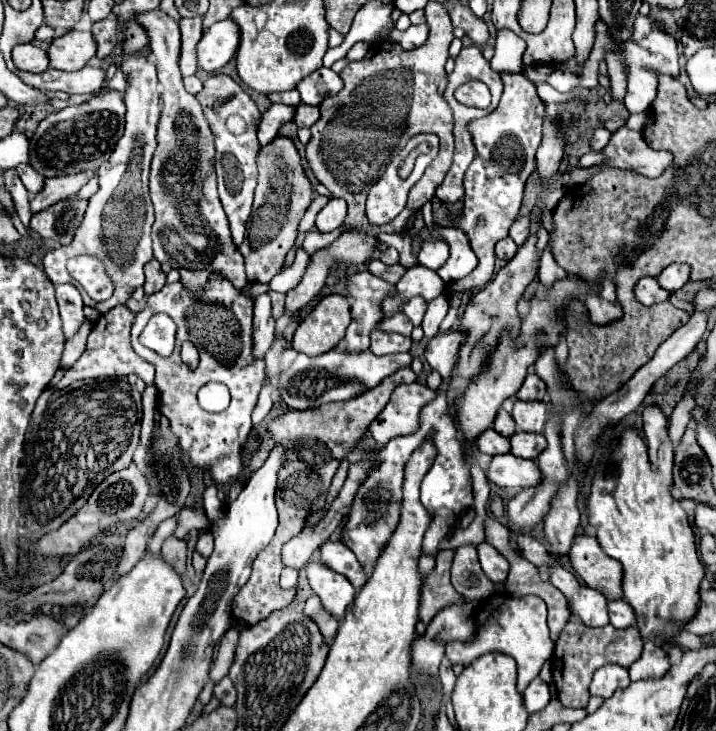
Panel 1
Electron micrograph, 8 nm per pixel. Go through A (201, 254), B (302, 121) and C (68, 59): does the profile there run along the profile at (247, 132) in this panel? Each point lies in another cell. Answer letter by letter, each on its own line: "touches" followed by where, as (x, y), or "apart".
A: touches (215, 171)
B: apart
C: apart

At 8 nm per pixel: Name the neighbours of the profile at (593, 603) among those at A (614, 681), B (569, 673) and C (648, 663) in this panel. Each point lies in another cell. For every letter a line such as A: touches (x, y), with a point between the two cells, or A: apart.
A: apart
B: touches (587, 625)
C: apart

